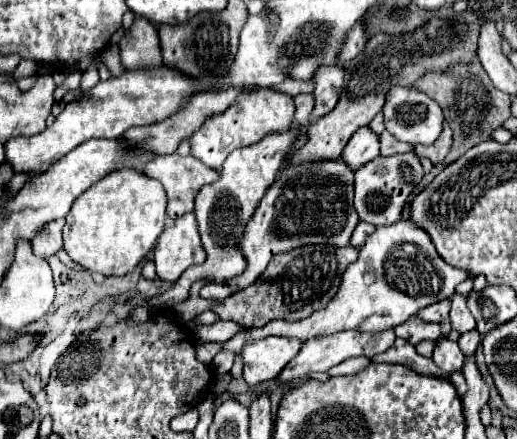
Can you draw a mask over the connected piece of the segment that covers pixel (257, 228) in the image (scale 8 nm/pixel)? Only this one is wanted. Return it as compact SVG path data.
M340 159L336 163L306 163L304 167L284 163L280 175L258 203L252 219L246 223L242 237L236 241L236 249L246 259L246 269L224 285L234 291L250 287L264 273L270 257L282 251L302 245L348 247L352 231L360 221L352 203L352 179L352 169L344 167Z

